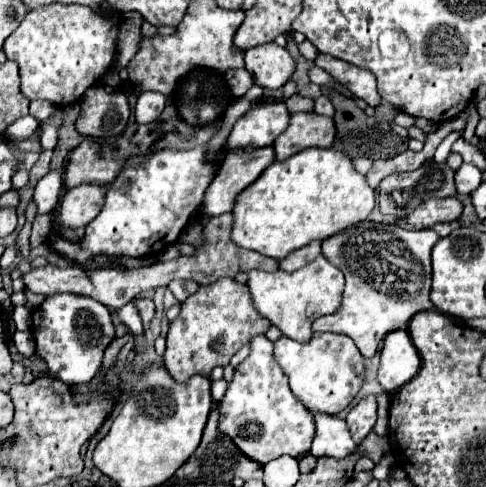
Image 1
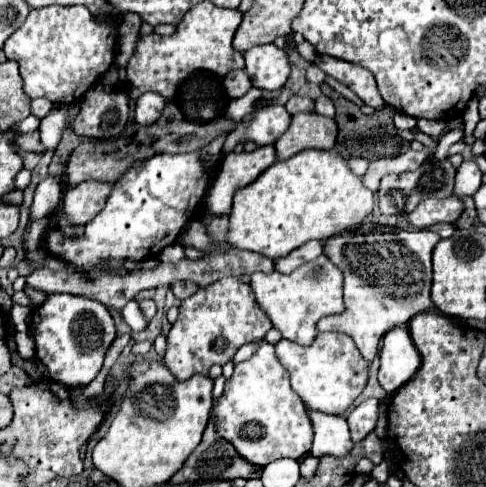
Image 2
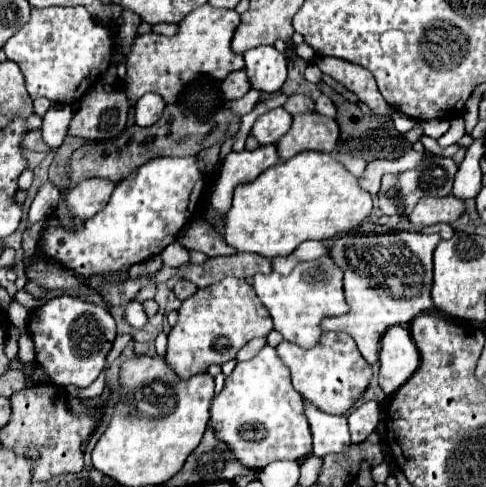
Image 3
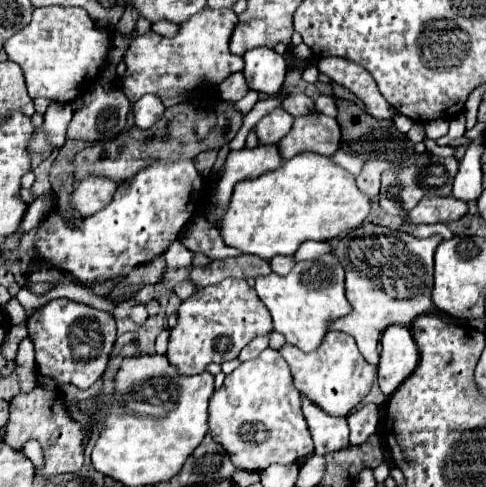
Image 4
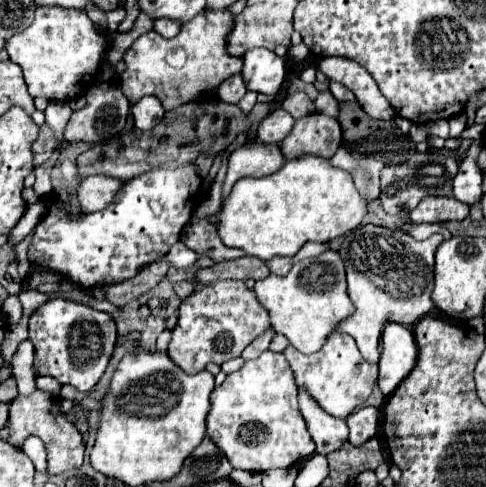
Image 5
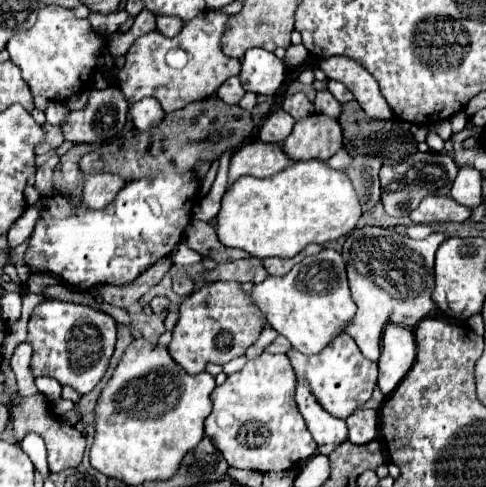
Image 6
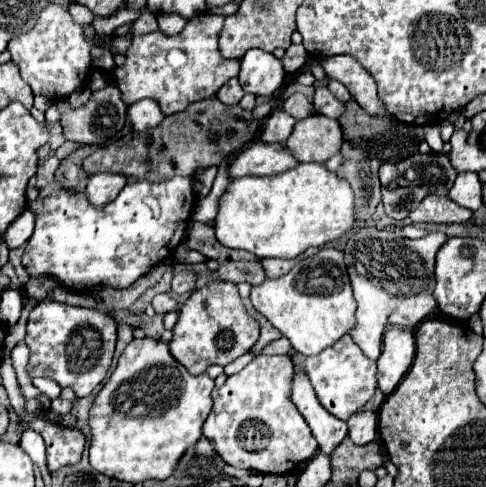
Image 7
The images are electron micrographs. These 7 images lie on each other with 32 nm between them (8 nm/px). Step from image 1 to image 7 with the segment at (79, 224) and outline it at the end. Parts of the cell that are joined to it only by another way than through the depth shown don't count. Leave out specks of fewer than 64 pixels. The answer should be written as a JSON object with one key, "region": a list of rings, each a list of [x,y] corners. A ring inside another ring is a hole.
{"region":[[[100,172],[100,174],[92,174],[88,176],[88,184],[84,194],[88,196],[88,202],[94,208],[106,206],[108,202],[112,202],[118,192],[126,186],[128,180],[124,180],[124,176],[114,174],[114,172]]]}

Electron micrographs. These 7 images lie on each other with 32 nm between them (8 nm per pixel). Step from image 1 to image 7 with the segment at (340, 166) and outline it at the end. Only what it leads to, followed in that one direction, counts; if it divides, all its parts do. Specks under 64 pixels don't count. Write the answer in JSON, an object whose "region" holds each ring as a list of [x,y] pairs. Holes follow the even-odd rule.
{"region":[[[300,162],[294,168],[274,176],[242,176],[232,180],[226,192],[220,196],[218,216],[214,220],[216,238],[228,248],[248,250],[262,258],[296,258],[310,246],[324,246],[344,236],[356,224],[356,198],[348,180],[330,172],[318,162]]]}

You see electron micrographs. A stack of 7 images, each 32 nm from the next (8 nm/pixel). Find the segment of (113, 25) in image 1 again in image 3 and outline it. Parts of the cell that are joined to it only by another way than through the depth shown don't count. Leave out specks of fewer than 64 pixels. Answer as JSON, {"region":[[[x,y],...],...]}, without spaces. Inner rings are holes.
{"region":[[[48,6],[32,10],[30,20],[4,44],[4,52],[8,60],[20,66],[32,100],[44,96],[54,104],[72,104],[78,102],[110,66],[114,28],[96,22],[82,6]]]}

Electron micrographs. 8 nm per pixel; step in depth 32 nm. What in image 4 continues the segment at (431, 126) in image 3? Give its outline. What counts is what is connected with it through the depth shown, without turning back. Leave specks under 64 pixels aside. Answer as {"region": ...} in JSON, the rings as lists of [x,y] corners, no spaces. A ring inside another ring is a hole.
{"region":[[[434,120],[434,122],[426,122],[426,136],[432,140],[438,140],[440,136],[444,136],[448,132],[448,122],[446,120]]]}

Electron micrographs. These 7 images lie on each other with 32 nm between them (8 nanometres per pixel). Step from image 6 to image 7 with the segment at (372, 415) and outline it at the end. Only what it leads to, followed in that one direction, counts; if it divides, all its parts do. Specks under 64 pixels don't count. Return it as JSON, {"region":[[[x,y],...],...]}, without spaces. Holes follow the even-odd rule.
{"region":[[[372,410],[356,412],[348,418],[348,436],[354,444],[368,444],[378,436],[378,416]]]}

